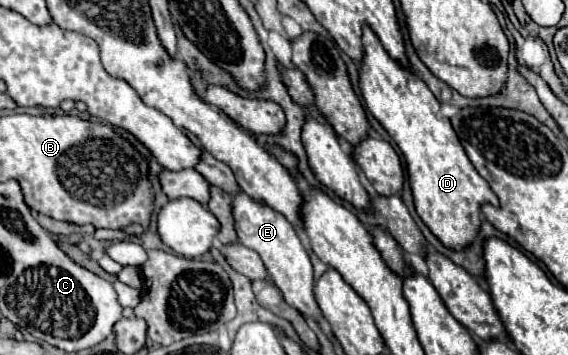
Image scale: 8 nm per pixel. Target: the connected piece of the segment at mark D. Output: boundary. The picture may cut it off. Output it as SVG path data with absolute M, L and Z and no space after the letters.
M369 26L361 28L361 40L363 58L359 62L359 88L363 102L405 156L407 180L417 214L447 248L461 250L477 236L483 218L481 206L487 202L499 206L499 200L473 168L451 122L439 114L439 102L427 84L407 66L393 60Z

